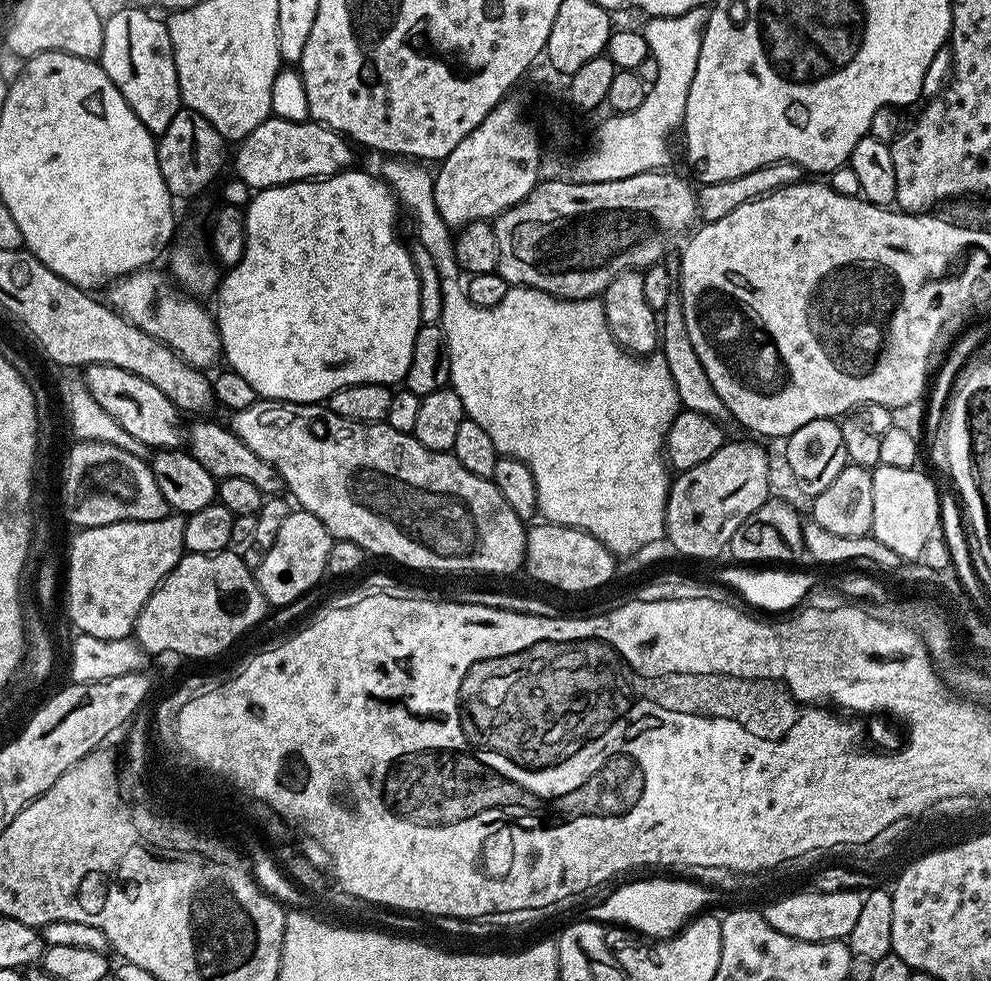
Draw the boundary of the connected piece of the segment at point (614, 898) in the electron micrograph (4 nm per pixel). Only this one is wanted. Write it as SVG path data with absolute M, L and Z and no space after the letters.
M660 876L656 880L642 880L620 887L601 905L598 904L592 907L586 914L591 920L623 926L650 938L666 938L678 932L684 924L693 919L698 913L701 913L705 909L703 908L704 906L714 901L716 896L713 892L715 891L708 886L694 883L670 882L667 876Z

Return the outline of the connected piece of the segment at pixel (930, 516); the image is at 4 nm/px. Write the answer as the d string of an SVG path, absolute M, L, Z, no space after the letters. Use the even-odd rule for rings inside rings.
M879 463L872 469L874 482L874 522L871 535L894 550L901 561L916 562L924 555L926 541L941 527L941 493L919 467L903 468Z

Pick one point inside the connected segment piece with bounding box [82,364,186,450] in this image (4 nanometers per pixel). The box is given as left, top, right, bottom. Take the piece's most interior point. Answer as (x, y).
(145, 413)

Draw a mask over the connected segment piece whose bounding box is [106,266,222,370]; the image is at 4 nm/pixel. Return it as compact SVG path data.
M149 266L119 277L107 289L107 303L131 324L175 350L186 362L201 370L215 369L215 364L222 360L220 332L216 329L215 315L209 309L207 312L197 297L173 286L165 273L164 277L154 269Z

